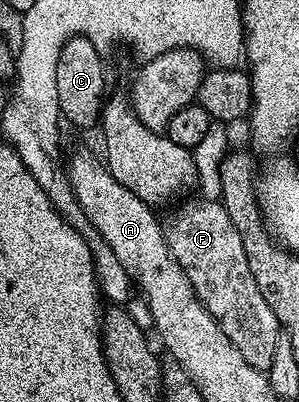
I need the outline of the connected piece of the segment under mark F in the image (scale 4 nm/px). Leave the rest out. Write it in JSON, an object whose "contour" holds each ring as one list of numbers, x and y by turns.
{"contour":[[196,196,181,201,163,219,169,252,188,274,197,296,249,365,268,370,282,339,282,327,256,283,245,257,244,242,221,201]]}

